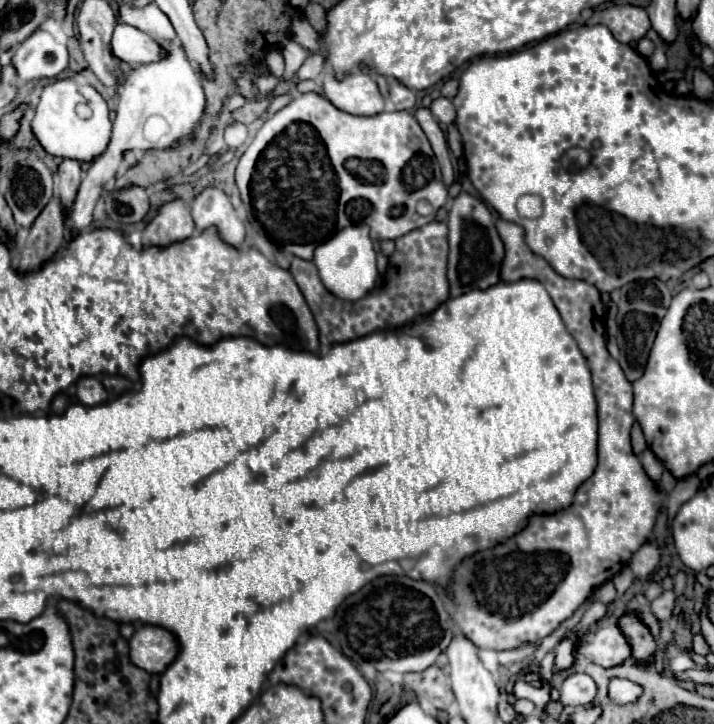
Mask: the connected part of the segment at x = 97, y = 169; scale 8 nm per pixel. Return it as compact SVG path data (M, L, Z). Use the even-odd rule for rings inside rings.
M178 40L170 44L168 56L156 64L148 66L136 66L134 72L124 80L124 84L118 90L118 108L116 108L116 120L112 126L112 140L106 148L106 152L94 160L82 178L74 210L68 224L68 234L78 234L86 230L92 224L92 212L96 202L100 200L106 184L114 178L122 154L128 150L164 150L172 148L178 142L194 142L200 120L206 112L206 96L202 88L200 74L186 58L182 46Z

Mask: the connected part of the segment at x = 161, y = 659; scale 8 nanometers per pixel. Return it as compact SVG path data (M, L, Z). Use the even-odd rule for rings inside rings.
M146 624L130 638L130 660L152 674L162 674L178 656L178 642L166 628Z

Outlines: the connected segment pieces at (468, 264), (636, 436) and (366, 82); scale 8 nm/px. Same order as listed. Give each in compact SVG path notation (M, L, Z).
M466 192L454 198L452 210L448 214L448 238L450 238L450 256L448 256L448 286L450 296L462 296L470 290L486 290L500 280L500 264L504 258L504 246L492 222L492 216L486 204Z
M638 422L632 426L632 448L634 448L636 454L640 454L646 448L646 440L642 436L642 430L640 430L640 424Z
M326 72L324 92L338 110L354 116L376 116L384 110L378 84L366 72L352 72L344 80L336 80L332 72Z

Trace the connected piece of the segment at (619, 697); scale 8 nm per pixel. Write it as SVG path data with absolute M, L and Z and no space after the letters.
M612 678L610 680L610 698L612 702L626 706L630 702L636 702L642 696L642 686L624 678Z

